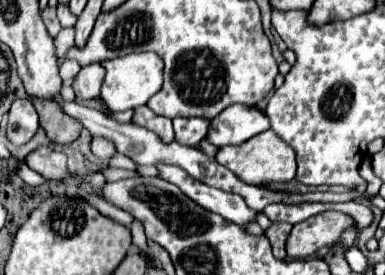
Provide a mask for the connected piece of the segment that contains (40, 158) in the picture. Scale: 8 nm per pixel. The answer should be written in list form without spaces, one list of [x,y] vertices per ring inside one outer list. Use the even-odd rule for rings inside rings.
[[[40,145],[32,153],[28,153],[26,165],[42,173],[50,181],[64,181],[69,177],[66,153],[54,151],[48,145]]]

